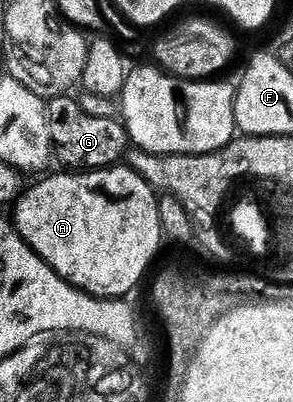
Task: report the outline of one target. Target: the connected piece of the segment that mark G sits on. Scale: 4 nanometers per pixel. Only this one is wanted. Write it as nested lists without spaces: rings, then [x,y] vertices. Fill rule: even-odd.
[[[77,98],[70,99],[67,103],[62,103],[54,112],[48,115],[48,132],[53,143],[52,151],[58,154],[58,159],[66,169],[101,169],[112,167],[119,162],[118,159],[127,152],[128,136],[125,126],[117,118],[105,119],[104,117],[89,116],[81,107]]]

